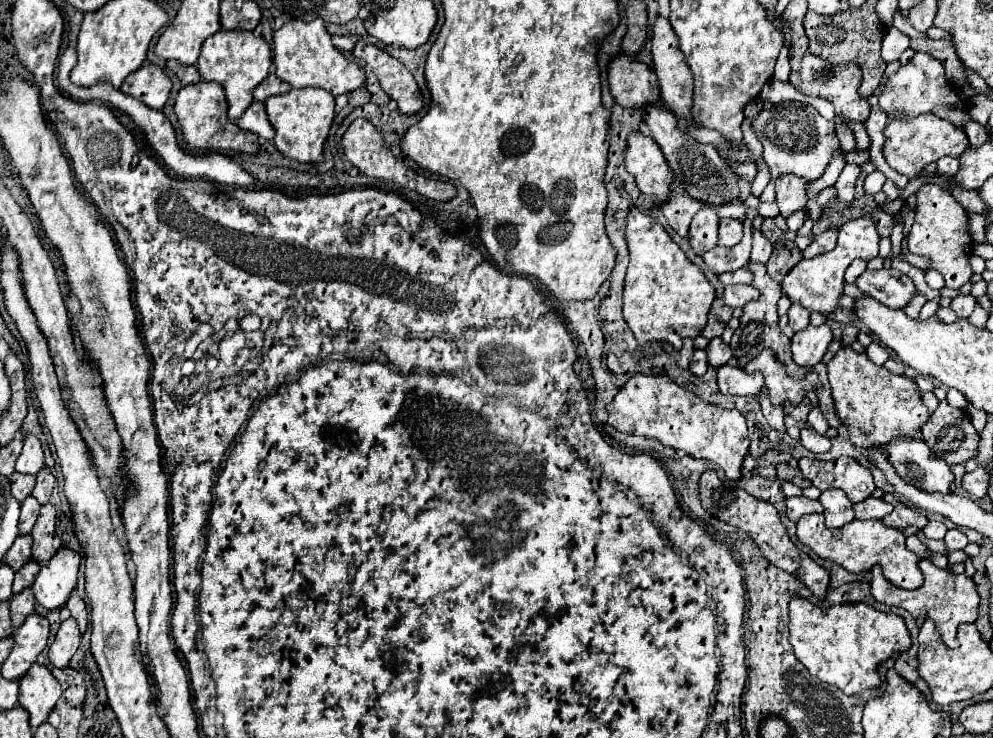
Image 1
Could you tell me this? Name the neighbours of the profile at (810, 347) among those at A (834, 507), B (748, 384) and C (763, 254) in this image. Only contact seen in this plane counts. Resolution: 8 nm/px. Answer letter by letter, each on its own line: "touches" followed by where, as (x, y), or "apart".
A: apart
B: apart
C: apart

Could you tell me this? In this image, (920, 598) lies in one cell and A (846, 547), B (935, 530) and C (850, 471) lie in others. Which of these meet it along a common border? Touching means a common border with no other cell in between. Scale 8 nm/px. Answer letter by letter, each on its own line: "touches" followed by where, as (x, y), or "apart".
A: touches (892, 583)
B: apart
C: apart

